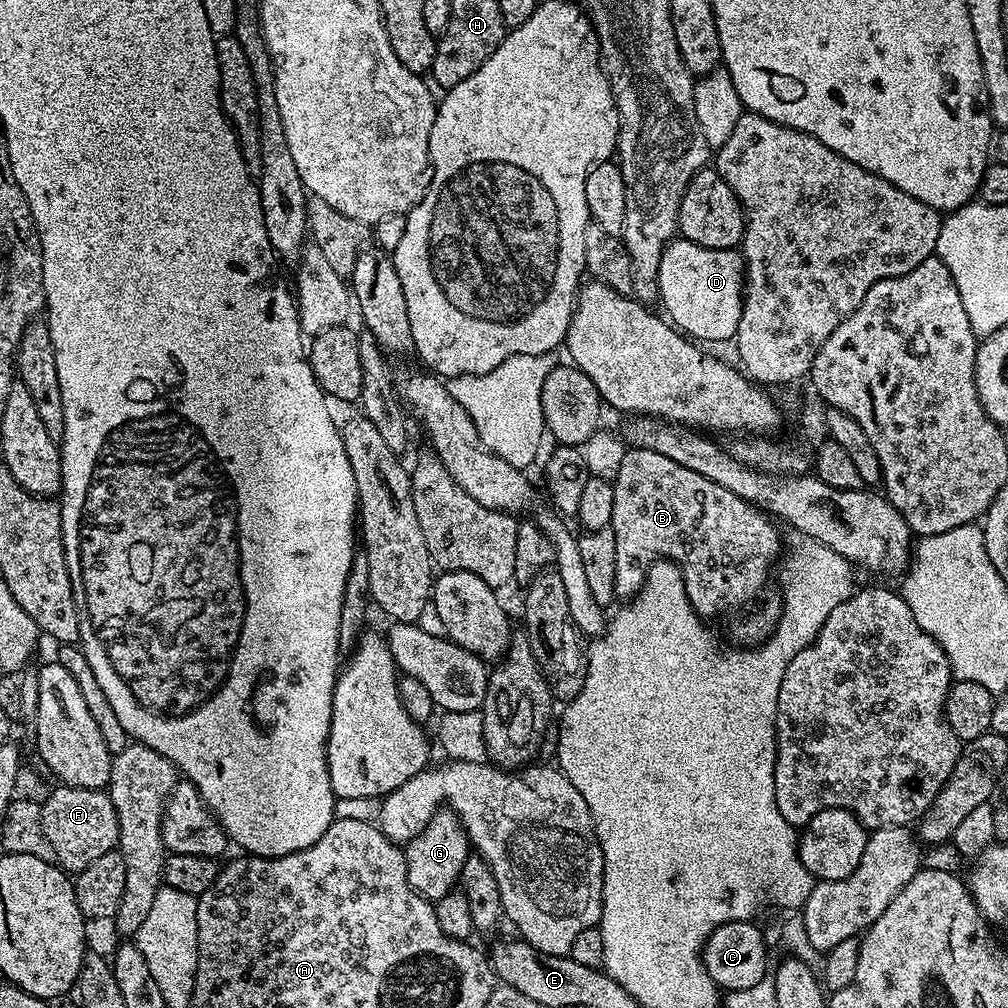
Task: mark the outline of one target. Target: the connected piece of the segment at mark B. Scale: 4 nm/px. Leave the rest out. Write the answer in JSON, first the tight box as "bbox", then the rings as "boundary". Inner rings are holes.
{"bbox":[611,447,718,618],"boundary":[[[629,447],[622,458],[614,486],[614,514],[611,528],[614,530],[614,543],[618,545],[618,563],[614,566],[616,595],[631,598],[640,591],[650,566],[658,560],[670,560],[680,567],[684,575],[684,585],[692,609],[701,618],[718,617],[716,609],[716,487],[718,482],[678,466],[674,458],[658,454],[649,448]]]}

